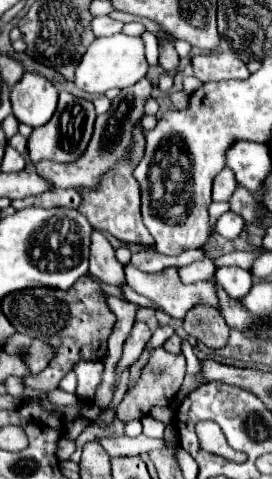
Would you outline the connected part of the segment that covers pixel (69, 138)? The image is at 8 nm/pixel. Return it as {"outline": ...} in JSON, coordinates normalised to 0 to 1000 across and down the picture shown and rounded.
{"outline":[[[221,192],[213,225],[206,225],[199,242],[162,263],[125,267],[103,288],[103,330],[110,330],[118,347],[140,342],[147,334],[191,334],[191,338],[221,338],[221,342],[279,338],[309,322],[309,313],[338,288],[346,251],[353,251],[353,238],[346,238],[346,221],[331,209],[301,209],[250,192]]]}

